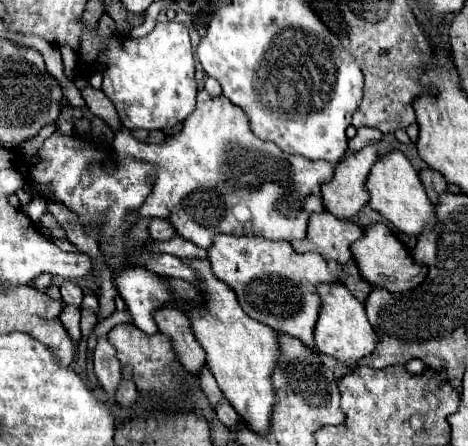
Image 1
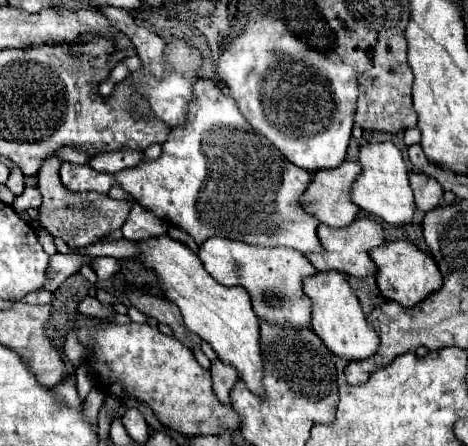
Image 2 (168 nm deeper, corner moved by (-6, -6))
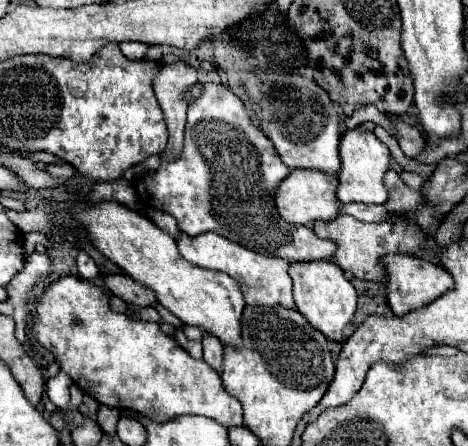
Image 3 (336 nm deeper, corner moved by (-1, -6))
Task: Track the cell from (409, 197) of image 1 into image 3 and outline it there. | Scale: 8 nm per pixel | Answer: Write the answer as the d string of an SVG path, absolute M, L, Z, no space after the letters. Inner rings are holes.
M361 126L347 130L339 140L339 156L341 156L341 170L339 170L339 186L337 186L337 200L347 202L363 202L363 204L385 204L387 192L383 186L383 176L389 170L389 148L369 130L361 130Z

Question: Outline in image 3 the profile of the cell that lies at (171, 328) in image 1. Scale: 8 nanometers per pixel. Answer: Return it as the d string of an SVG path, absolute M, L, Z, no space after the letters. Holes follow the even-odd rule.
M107 274L103 276L103 282L111 290L111 294L123 298L133 306L153 306L157 302L155 294L149 288L141 286L139 282L125 274Z

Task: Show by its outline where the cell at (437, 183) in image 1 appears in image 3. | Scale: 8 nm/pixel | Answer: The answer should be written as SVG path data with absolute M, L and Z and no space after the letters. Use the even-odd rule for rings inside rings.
M395 170L385 172L383 184L389 190L389 198L385 202L385 208L389 212L403 214L403 212L415 210L419 204L423 204L423 196L411 188L407 188Z

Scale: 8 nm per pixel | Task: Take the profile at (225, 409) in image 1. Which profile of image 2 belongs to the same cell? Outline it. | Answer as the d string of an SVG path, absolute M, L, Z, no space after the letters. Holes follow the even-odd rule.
M216 360L212 364L210 374L212 374L212 390L214 390L214 394L218 396L218 400L222 404L228 404L230 402L230 390L234 388L234 384L238 380L238 374L232 368L226 368L226 364L222 364L220 360Z

